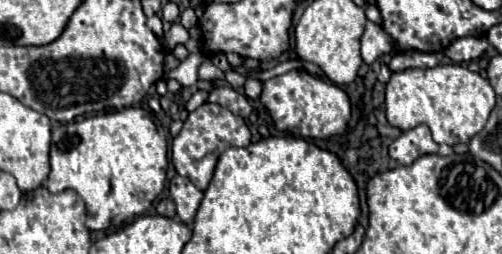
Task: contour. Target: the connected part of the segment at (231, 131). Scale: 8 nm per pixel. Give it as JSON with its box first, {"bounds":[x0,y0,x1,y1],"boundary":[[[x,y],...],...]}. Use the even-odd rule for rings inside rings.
{"bounds":[171,102,251,190],"boundary":[[[205,102],[197,110],[189,112],[181,132],[173,138],[171,162],[177,170],[177,174],[187,176],[199,190],[205,190],[213,178],[213,170],[215,170],[219,156],[229,146],[247,146],[249,142],[251,142],[251,132],[241,116],[231,114],[227,108],[223,108],[219,104]]]}

